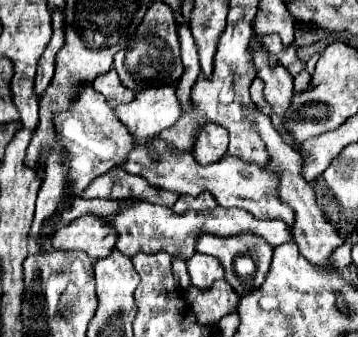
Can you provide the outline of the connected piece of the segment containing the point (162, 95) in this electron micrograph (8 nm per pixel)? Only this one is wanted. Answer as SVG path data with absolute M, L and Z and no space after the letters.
M175 85L145 89L137 93L131 103L119 105L115 111L137 141L153 139L157 131L173 127L173 123L183 115L181 103L175 95Z

